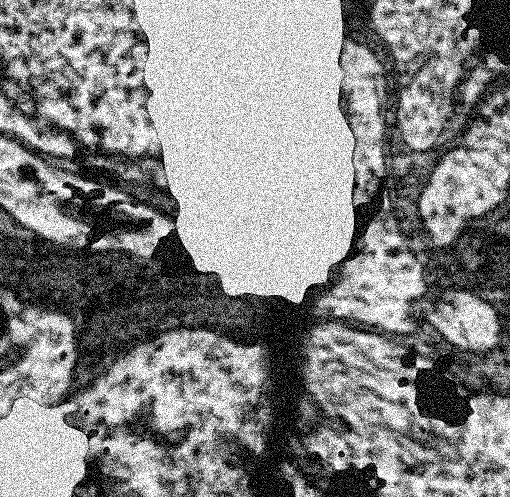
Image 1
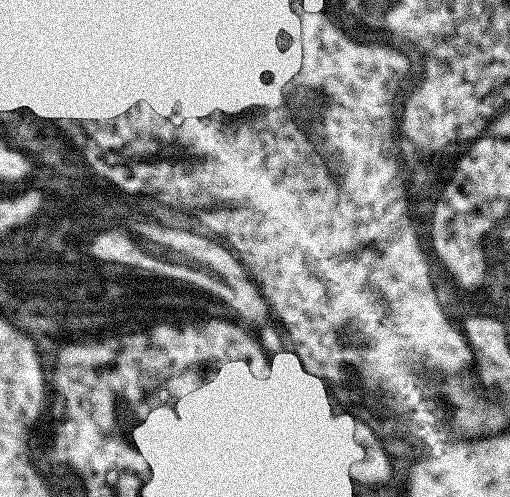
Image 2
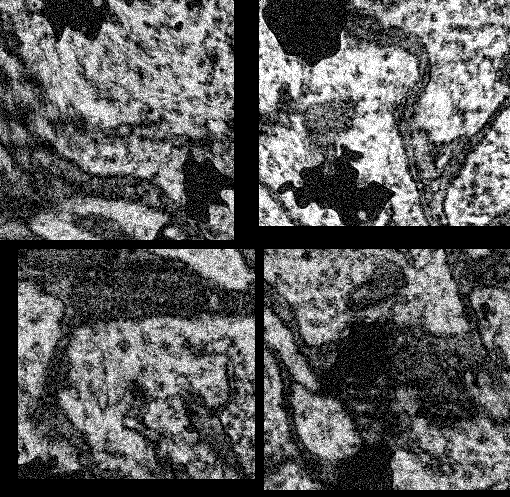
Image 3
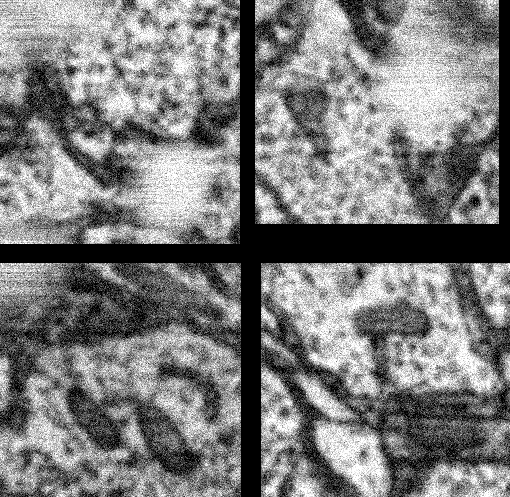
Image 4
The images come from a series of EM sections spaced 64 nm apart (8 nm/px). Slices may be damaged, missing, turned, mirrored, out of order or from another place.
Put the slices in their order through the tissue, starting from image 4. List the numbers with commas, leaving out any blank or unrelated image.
4, 2, 3, 1

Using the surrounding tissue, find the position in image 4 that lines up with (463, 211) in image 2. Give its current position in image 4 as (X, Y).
(483, 198)

